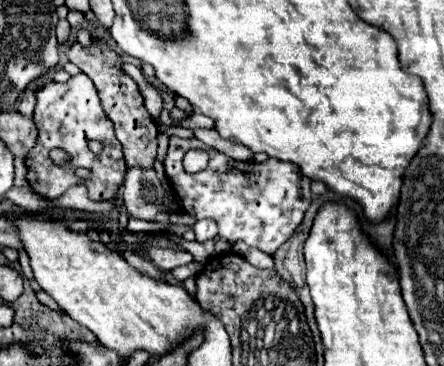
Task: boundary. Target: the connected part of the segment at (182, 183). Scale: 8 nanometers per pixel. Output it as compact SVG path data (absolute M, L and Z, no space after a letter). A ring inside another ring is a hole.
M170 136L164 170L176 192L180 212L190 212L196 220L212 218L218 222L218 236L228 242L242 240L266 254L274 254L296 232L312 202L310 180L304 180L294 164L272 158L262 164L236 162L196 138L182 140ZM192 148L206 150L210 156L208 168L198 174L186 174L182 168L182 158Z

